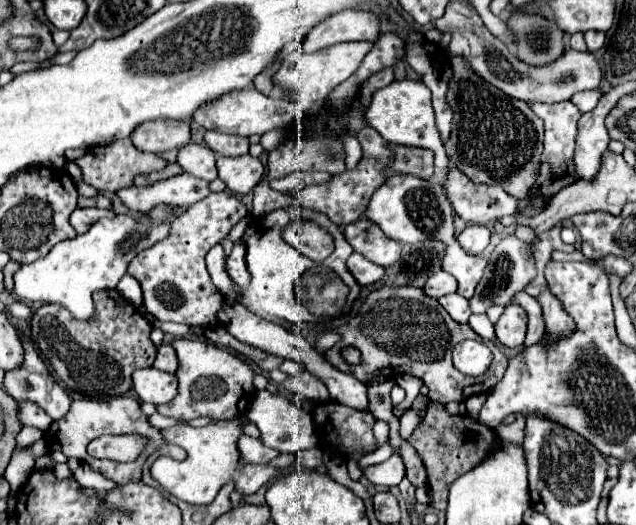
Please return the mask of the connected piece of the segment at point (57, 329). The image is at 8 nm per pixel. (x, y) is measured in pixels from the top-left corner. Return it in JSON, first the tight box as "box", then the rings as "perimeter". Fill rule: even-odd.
{"box":[31,290,155,398],"perimeter":[[[97,290],[93,294],[95,300],[95,324],[73,324],[73,316],[69,310],[57,304],[43,304],[33,316],[31,316],[31,342],[37,346],[37,350],[49,360],[51,368],[57,372],[57,376],[65,382],[65,386],[73,392],[79,392],[81,396],[95,398],[95,396],[119,396],[131,390],[131,374],[137,368],[149,368],[155,358],[155,344],[151,342],[151,324],[149,320],[129,302],[125,300],[117,290]]]}

